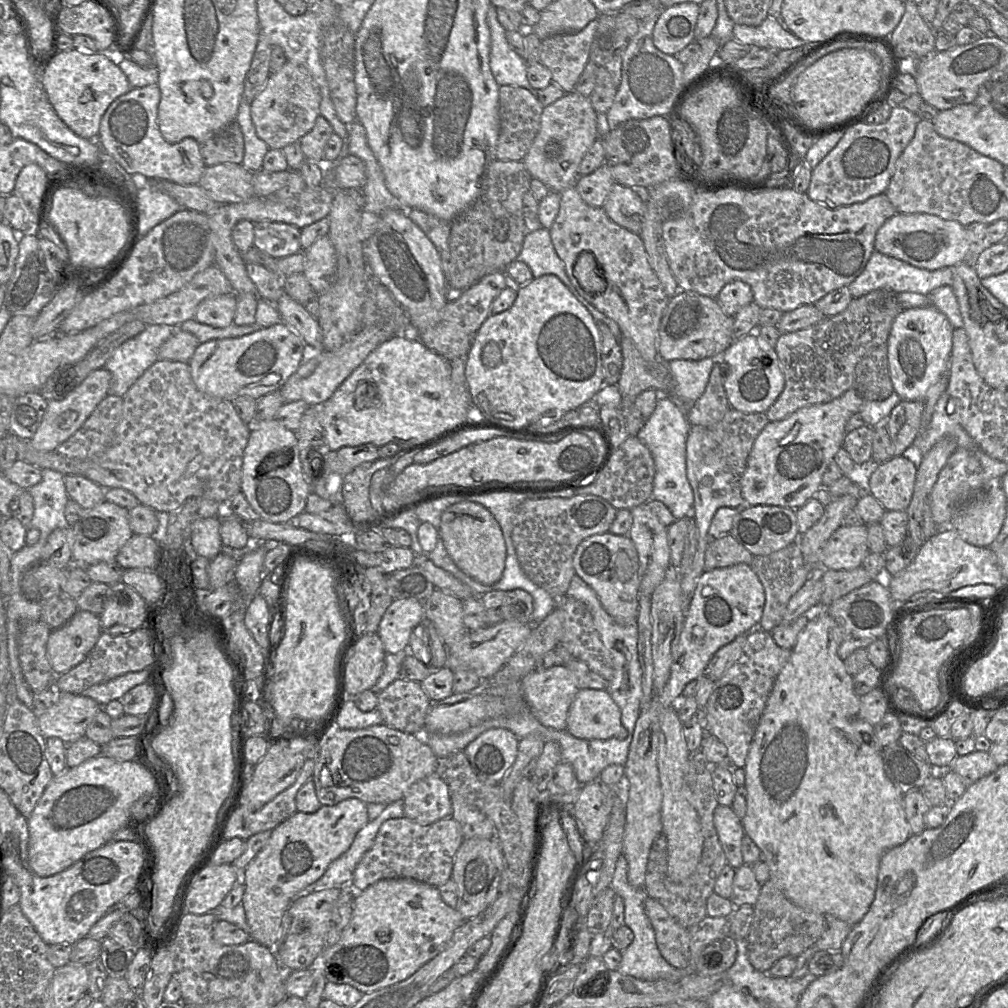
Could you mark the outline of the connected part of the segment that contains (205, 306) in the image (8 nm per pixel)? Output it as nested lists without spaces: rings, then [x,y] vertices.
[[[235,293],[210,297],[198,305],[194,319],[212,327],[224,328],[233,324],[236,306]]]

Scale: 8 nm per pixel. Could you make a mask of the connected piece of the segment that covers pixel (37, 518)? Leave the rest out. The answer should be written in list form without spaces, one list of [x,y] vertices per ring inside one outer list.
[[[42,469],[41,481],[27,491],[34,501],[34,514],[30,527],[40,531],[39,540],[46,544],[49,535],[57,528],[68,527],[65,507],[69,501],[64,476],[52,469]]]

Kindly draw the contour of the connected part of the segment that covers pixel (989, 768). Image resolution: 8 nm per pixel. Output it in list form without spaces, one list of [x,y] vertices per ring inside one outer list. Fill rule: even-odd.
[[[977,750],[968,755],[957,756],[951,764],[951,770],[961,777],[967,788],[979,779],[995,772],[998,767],[988,752]]]

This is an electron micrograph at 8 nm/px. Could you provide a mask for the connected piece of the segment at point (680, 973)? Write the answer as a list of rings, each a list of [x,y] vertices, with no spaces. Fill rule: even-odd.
[[[623,854],[618,857],[610,887],[624,901],[624,924],[633,932],[631,944],[620,951],[621,961],[617,971],[624,975],[645,981],[666,980],[676,982],[687,976],[687,971],[671,966],[661,955],[656,945],[652,924],[644,910],[644,902],[648,897],[643,887],[631,886],[627,880],[628,863]]]

